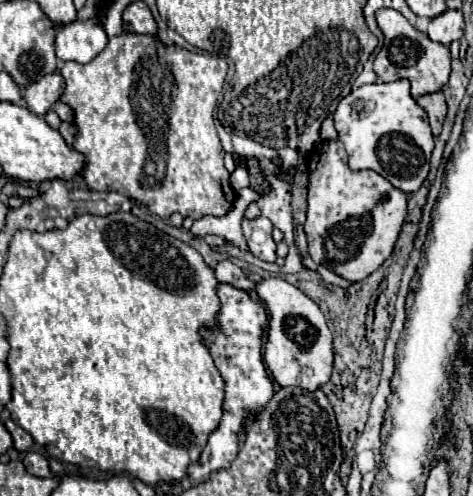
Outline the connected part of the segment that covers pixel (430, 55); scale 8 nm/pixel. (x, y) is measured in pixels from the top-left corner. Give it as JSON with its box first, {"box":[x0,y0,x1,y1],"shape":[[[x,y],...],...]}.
{"box":[374,9,450,99],"shape":[[[392,9],[376,11],[378,27],[384,33],[384,47],[374,59],[374,73],[380,81],[390,83],[398,79],[408,79],[412,85],[412,97],[418,99],[420,95],[436,93],[448,83],[450,75],[450,51],[440,43],[432,43],[424,33],[414,29],[406,17]]]}

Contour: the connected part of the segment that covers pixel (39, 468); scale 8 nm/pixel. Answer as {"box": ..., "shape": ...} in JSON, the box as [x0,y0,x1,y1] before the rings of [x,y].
{"box":[22,451,52,477],"shape":[[[28,451],[28,453],[24,455],[22,463],[24,463],[26,471],[32,473],[32,475],[36,475],[36,477],[50,477],[50,475],[52,475],[52,471],[50,471],[50,467],[48,467],[48,459],[42,457],[40,453]]]}

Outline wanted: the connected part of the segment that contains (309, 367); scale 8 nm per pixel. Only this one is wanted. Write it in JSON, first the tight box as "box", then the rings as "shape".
{"box":[216,259,334,391],"shape":[[[224,259],[216,265],[216,279],[224,283],[232,283],[234,287],[240,287],[244,291],[254,289],[260,297],[260,301],[266,305],[270,313],[270,325],[268,325],[268,341],[264,345],[264,363],[270,375],[278,385],[292,385],[302,387],[306,391],[316,391],[322,385],[330,381],[332,365],[334,365],[334,353],[332,353],[332,333],[326,325],[326,319],[318,305],[308,299],[300,289],[286,283],[280,277],[264,279],[262,283],[252,283],[244,277],[238,263]]]}

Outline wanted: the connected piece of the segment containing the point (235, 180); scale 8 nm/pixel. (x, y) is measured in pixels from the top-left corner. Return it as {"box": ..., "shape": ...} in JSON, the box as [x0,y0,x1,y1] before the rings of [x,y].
{"box":[230,167,249,191],"shape":[[[236,167],[230,175],[230,183],[235,191],[249,187],[249,176],[246,168]]]}

